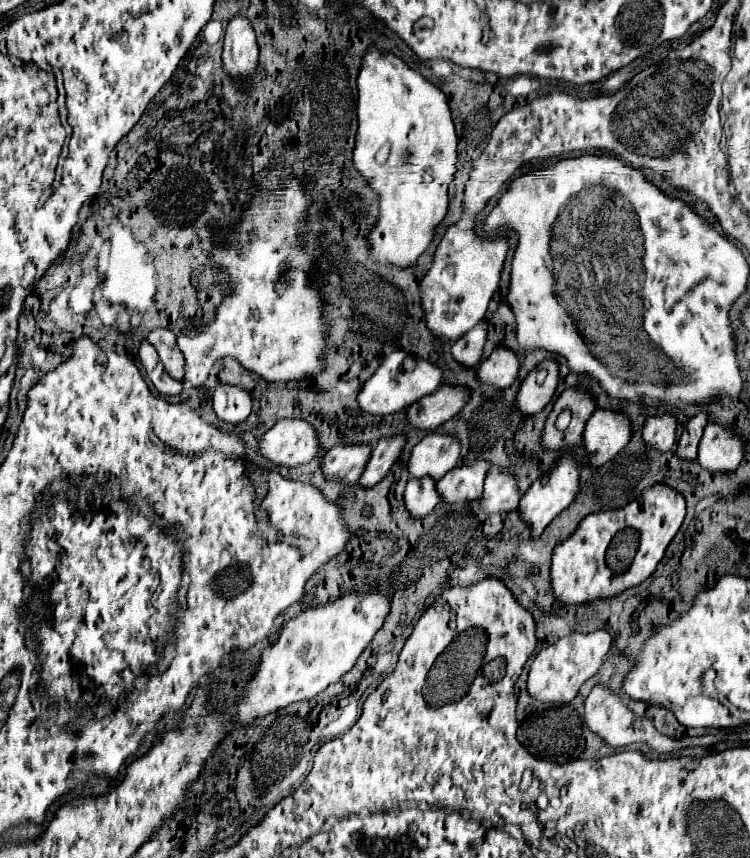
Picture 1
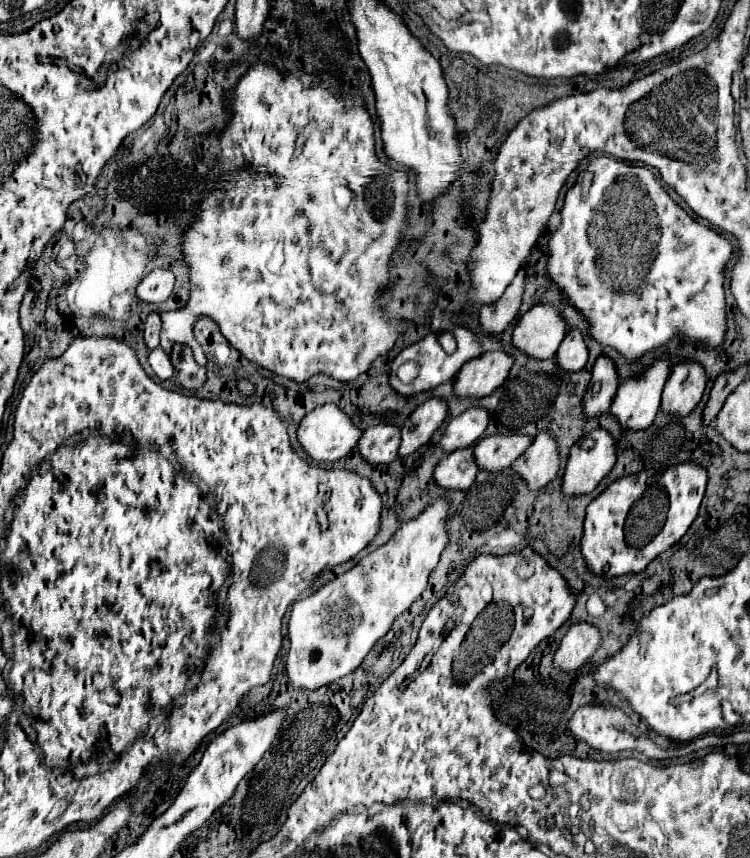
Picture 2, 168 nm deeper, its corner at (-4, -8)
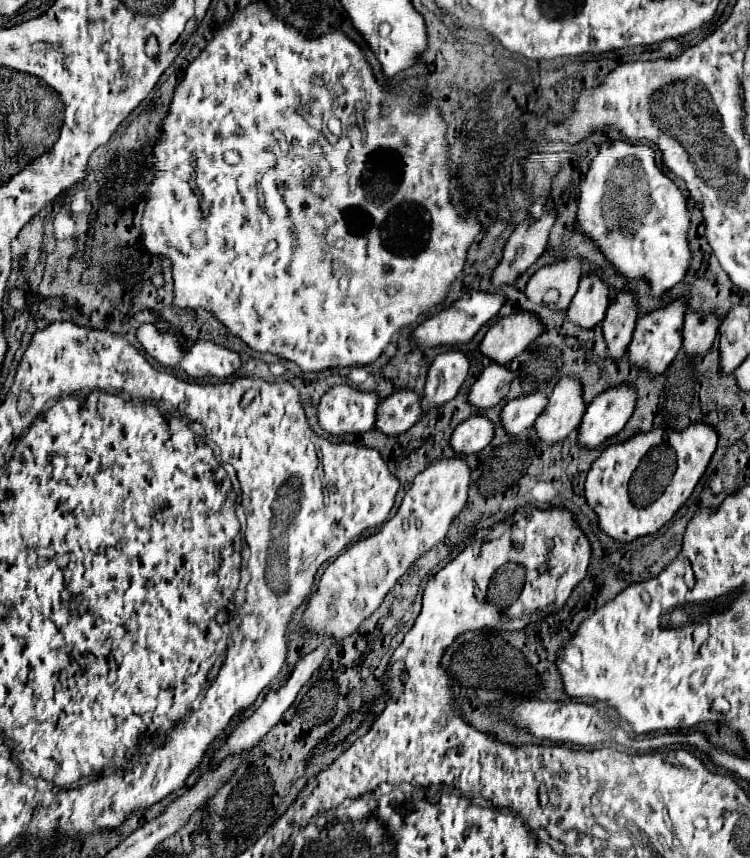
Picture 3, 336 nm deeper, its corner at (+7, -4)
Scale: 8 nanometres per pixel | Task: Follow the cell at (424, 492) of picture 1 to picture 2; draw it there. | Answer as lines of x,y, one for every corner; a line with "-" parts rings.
474,445
466,449
456,449
448,453
434,471
434,479
444,489
468,489
478,473
478,465
474,461

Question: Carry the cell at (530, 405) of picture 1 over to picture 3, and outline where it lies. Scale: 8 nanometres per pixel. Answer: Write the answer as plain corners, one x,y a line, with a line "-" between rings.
599,275
583,277
583,281
579,283
579,289
567,309
565,321
577,325
583,331
597,327
605,317
607,293
609,293
609,289

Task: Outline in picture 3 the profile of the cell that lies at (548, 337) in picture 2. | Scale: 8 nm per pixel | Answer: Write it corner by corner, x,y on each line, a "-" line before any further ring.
565,259
561,263
537,269
525,287
529,305
541,303
553,313
569,307
575,289
579,287
581,259

